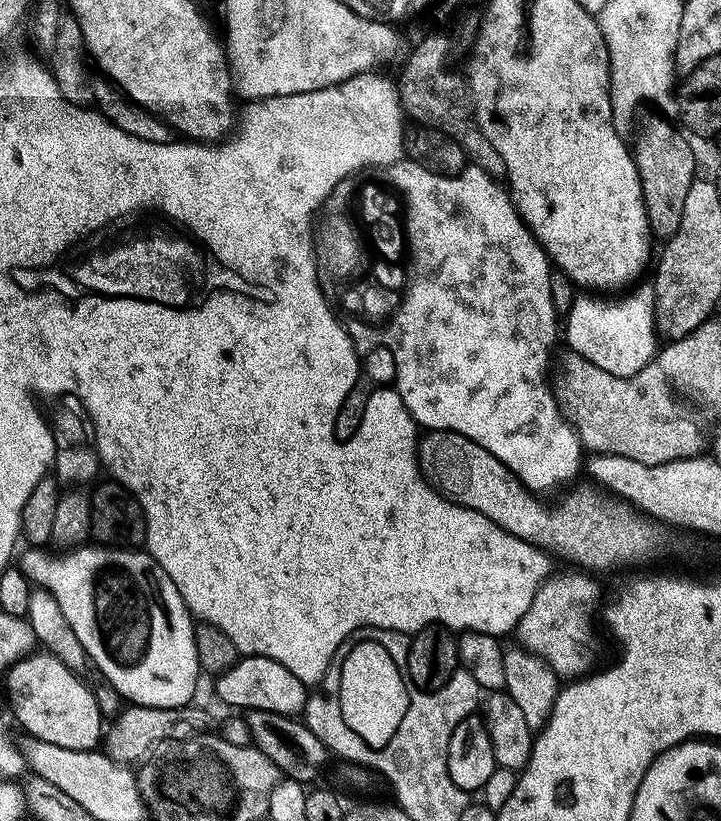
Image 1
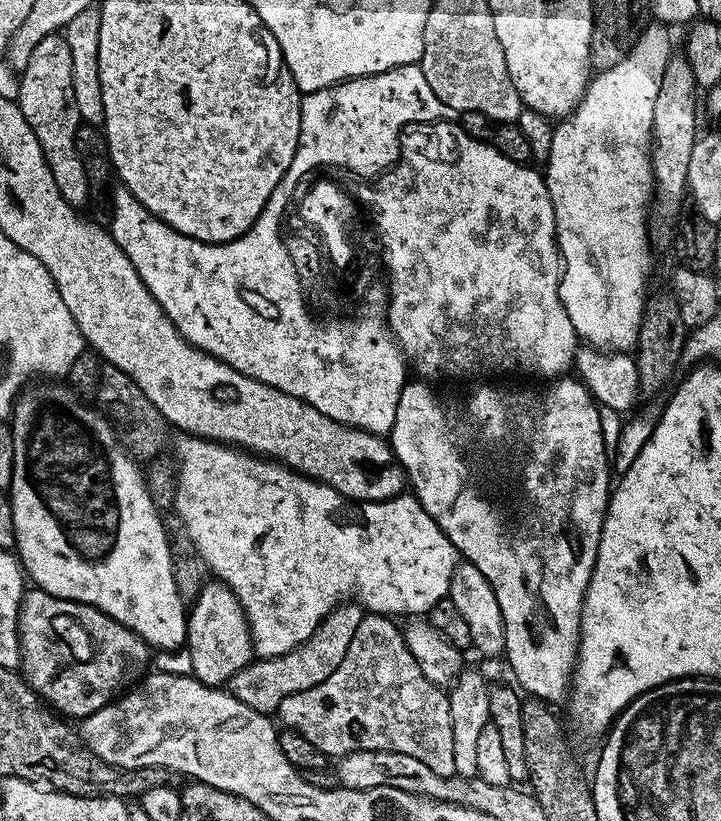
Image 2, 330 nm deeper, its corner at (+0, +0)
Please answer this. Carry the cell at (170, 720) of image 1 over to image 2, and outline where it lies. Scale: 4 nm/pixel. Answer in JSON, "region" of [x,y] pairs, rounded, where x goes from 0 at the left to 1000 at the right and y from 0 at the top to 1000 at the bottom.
{"region":[[[479,732],[466,737],[424,782],[399,793],[397,798],[351,803],[316,827],[315,842],[358,868],[366,871],[384,868],[393,850],[445,834],[463,821],[465,816],[469,816],[484,792],[485,782],[490,781],[491,769],[505,755],[506,749],[506,742],[492,732]]]}

